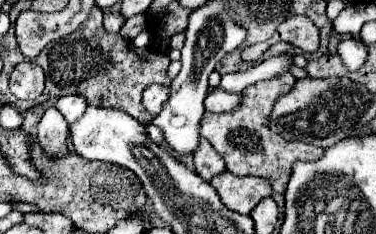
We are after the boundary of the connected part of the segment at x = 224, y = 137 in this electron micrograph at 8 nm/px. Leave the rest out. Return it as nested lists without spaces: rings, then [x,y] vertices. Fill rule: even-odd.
[[[285,71],[269,81],[259,81],[255,85],[245,87],[241,91],[241,103],[237,109],[231,109],[227,113],[205,113],[199,129],[199,135],[205,137],[215,151],[219,151],[227,165],[227,171],[235,175],[269,177],[275,193],[285,193],[287,181],[291,177],[291,163],[317,161],[325,153],[325,149],[319,149],[303,141],[285,141],[269,129],[269,115],[275,101],[283,97],[283,93],[289,93],[295,81],[297,79],[293,77],[293,73]]]

